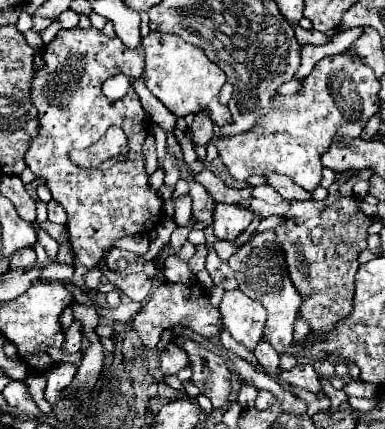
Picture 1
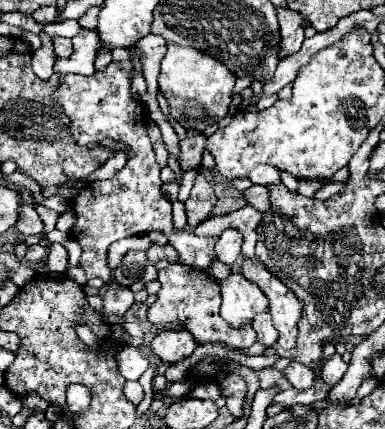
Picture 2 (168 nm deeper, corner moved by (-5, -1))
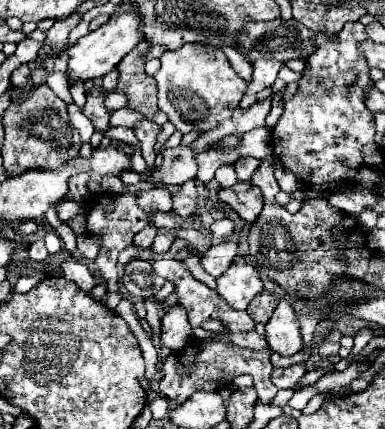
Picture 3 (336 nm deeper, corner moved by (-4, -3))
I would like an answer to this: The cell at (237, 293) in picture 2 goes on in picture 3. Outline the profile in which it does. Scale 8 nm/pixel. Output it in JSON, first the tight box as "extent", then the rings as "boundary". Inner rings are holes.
{"extent":[217,259,263,311],"boundary":[[[235,259],[231,269],[227,269],[217,279],[217,293],[223,297],[231,309],[243,311],[251,303],[251,299],[263,291],[263,281],[259,271],[247,259]]]}

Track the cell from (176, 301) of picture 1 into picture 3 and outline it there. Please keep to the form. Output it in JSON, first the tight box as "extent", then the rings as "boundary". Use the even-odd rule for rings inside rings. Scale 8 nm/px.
{"extent":[153,259,255,333],"boundary":[[[159,259],[153,263],[153,269],[159,277],[163,277],[165,281],[173,283],[175,285],[175,293],[179,297],[179,305],[183,305],[183,309],[187,311],[189,315],[189,323],[191,327],[201,327],[205,321],[209,319],[215,319],[219,323],[223,323],[231,333],[249,333],[255,329],[255,321],[245,313],[245,311],[235,311],[231,309],[219,295],[215,295],[215,291],[211,287],[207,287],[205,283],[197,281],[189,271],[187,267],[181,263],[181,261],[175,261],[175,259]]]}

